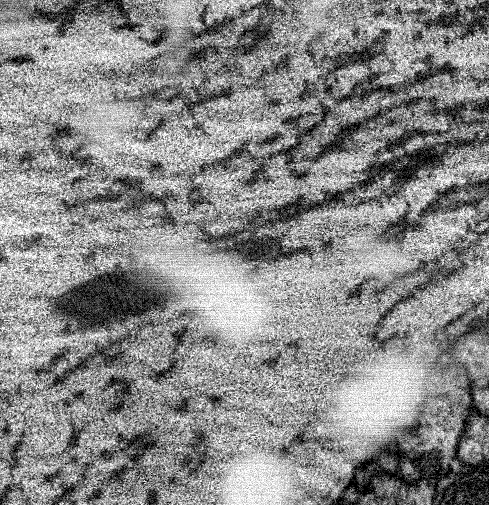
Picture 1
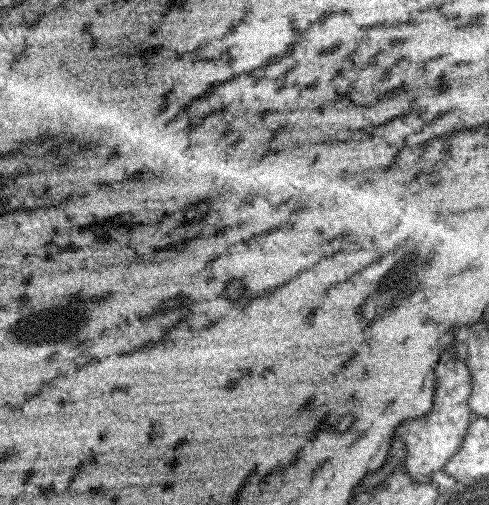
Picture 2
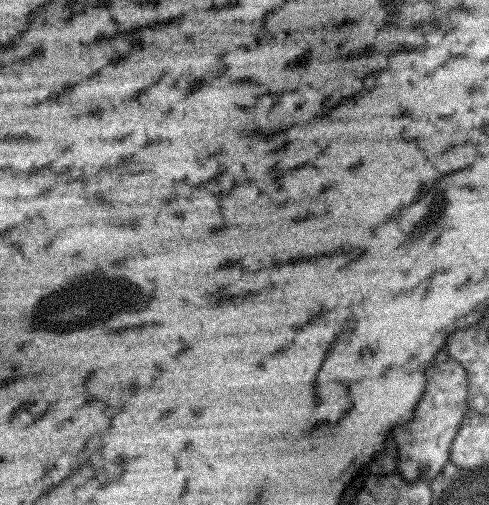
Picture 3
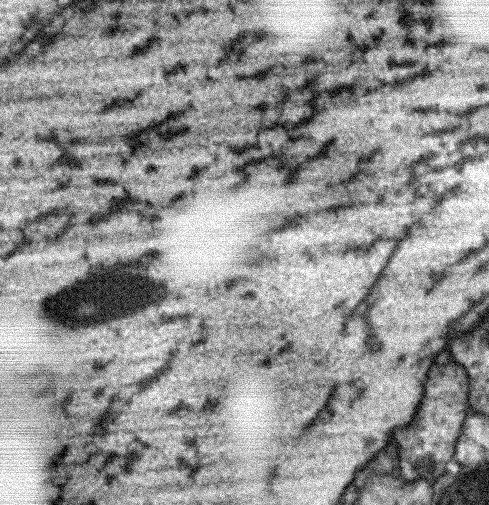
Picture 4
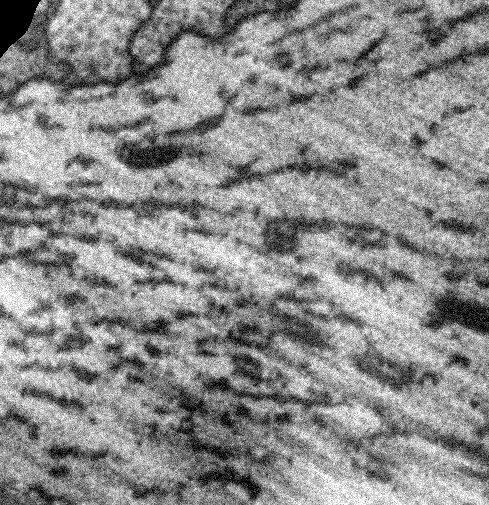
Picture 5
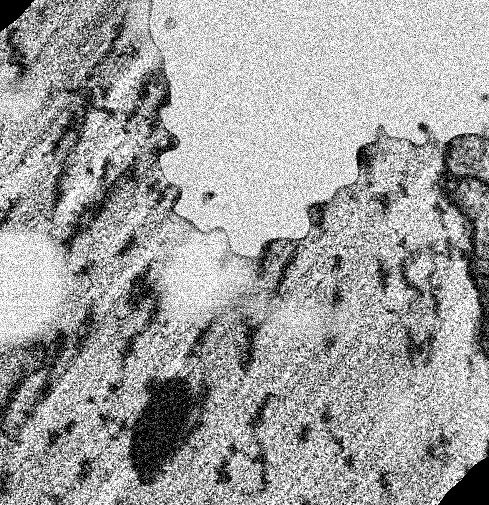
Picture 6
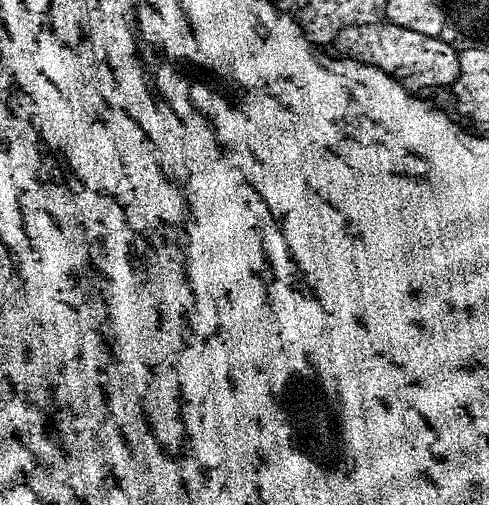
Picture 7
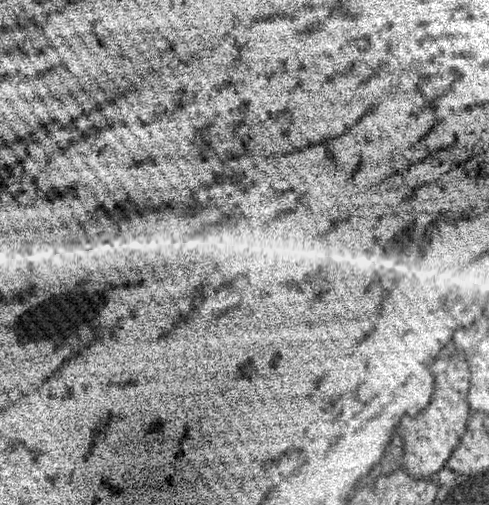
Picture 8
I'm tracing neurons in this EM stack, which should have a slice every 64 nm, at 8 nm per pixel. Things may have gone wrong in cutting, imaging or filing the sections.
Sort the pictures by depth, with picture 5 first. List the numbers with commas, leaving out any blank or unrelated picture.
5, 2, 8, 6, 7, 3, 4, 1

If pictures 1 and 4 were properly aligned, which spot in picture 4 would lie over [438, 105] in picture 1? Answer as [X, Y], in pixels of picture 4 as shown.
[438, 105]

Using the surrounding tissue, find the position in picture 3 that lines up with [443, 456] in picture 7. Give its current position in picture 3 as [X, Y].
[26, 434]

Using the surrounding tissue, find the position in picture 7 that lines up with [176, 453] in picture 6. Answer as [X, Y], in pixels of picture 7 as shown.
[350, 436]

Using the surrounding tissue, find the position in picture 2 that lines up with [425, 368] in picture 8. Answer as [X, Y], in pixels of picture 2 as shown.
[427, 373]

